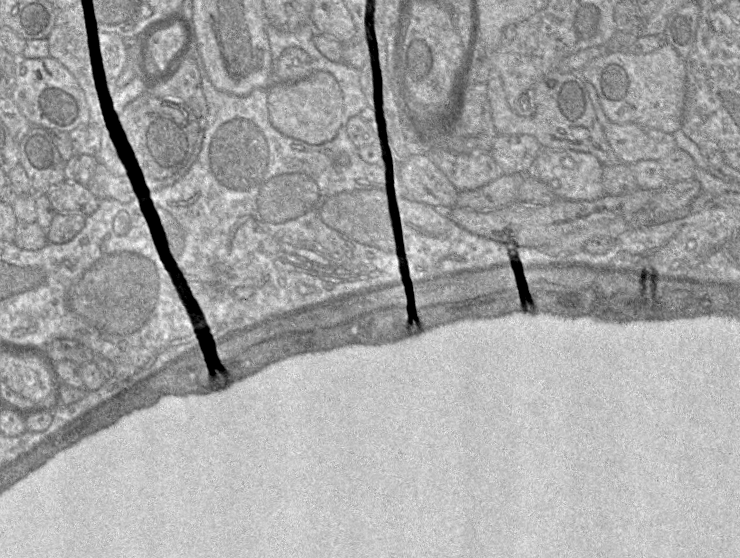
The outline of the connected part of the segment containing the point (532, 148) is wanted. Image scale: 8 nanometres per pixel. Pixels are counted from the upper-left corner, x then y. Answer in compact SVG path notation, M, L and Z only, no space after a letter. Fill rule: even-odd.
M498 135L488 153L503 175L527 174L542 148L531 135Z

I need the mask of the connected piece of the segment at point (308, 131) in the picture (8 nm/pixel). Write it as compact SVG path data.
M325 71L293 83L275 82L268 89L268 114L272 126L281 134L310 145L333 140L342 126L344 103L334 76Z

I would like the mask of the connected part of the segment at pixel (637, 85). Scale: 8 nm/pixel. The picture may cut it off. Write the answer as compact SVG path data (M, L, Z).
M668 43L647 54L626 51L597 57L579 71L592 84L601 106L612 123L636 123L673 134L682 127L686 96L686 65Z

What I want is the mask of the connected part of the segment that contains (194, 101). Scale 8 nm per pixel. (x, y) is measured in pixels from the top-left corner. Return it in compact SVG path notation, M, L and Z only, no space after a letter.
M191 56L184 59L171 79L154 87L147 87L146 93L184 102L194 112L199 130L204 131L208 113L207 102L197 63Z

